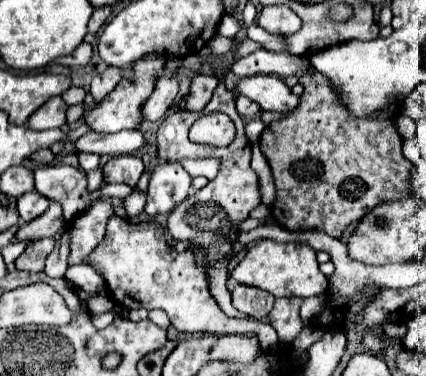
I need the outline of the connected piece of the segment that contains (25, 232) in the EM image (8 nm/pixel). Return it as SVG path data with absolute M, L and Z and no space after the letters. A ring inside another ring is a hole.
M54 200L50 202L50 208L38 216L36 220L28 222L28 224L20 224L20 230L16 234L18 240L28 240L28 238L44 238L44 236L54 236L56 230L60 230L64 226L64 214L60 204L56 204Z

